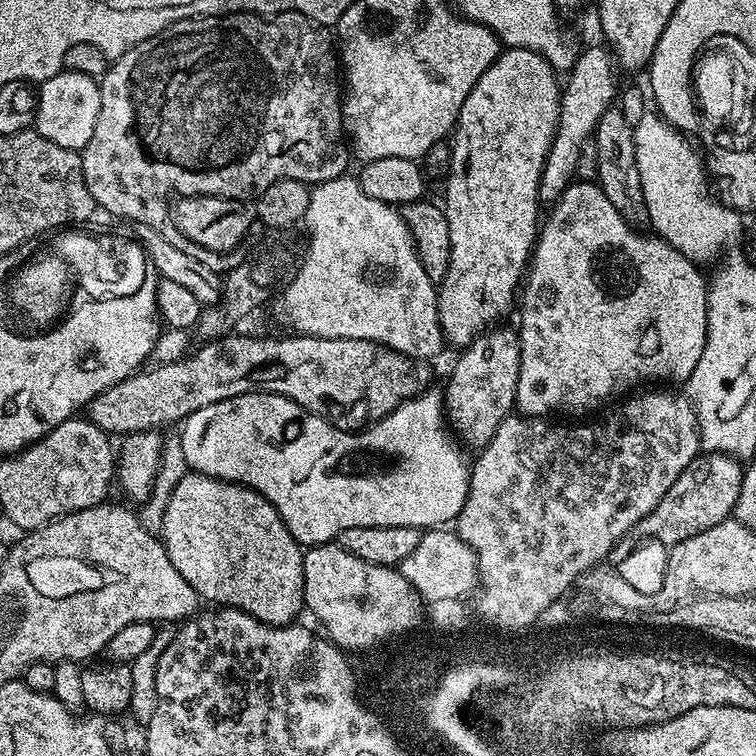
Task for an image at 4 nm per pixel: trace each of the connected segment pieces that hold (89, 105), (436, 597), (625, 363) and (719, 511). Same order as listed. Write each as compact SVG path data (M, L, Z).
M62 71L39 85L34 130L42 134L42 138L50 138L50 142L57 146L83 150L90 142L90 134L94 134L99 109L100 85L97 77Z
M441 526L425 531L421 535L418 546L398 566L400 572L414 586L421 600L433 605L443 605L446 600L460 600L467 592L475 593L478 588L478 573L476 571L476 551L455 531Z
M592 180L573 182L562 194L562 198L551 209L548 221L538 228L536 243L530 257L530 267L526 272L526 283L522 288L524 309L520 312L520 369L518 370L518 390L516 391L516 408L525 416L555 417L561 412L564 418L584 418L595 408L603 409L607 400L615 401L624 398L641 386L648 386L651 380L680 380L687 382L690 374L694 374L694 366L698 366L698 358L702 358L702 350L706 350L708 337L708 286L709 277L700 273L701 265L691 260L674 246L670 246L661 236L637 230L622 218L610 198L600 189L599 183Z
M704 452L696 457L678 479L674 486L666 490L666 498L650 510L642 522L638 522L612 548L611 559L622 561L634 550L636 542L645 538L657 540L669 550L676 544L686 542L686 538L694 538L694 534L702 534L702 530L710 530L710 526L718 526L729 519L736 511L738 490L742 490L742 478L745 465L734 456L727 456L721 452Z

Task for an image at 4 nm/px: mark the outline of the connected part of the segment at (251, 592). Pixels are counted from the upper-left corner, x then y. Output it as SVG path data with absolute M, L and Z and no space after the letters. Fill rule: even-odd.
M189 471L187 476L180 479L178 486L174 486L174 492L170 494L170 502L166 502L166 514L159 535L164 541L164 549L170 562L174 562L174 570L178 570L178 574L182 574L182 578L186 578L186 582L190 582L193 590L200 595L201 601L208 603L209 600L212 603L209 605L245 612L267 624L291 624L299 617L296 616L299 612L305 611L302 545L290 534L290 530L282 522L278 510L274 510L274 506L270 506L270 502L266 502L266 498L262 498L262 494L258 494L252 488L245 488L243 484L232 484L229 480L216 480L212 476L203 476L201 472Z

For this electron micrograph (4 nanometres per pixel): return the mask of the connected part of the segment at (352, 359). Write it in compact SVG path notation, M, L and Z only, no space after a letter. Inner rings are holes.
M225 335L211 339L197 352L189 351L179 360L149 367L149 372L137 370L93 398L86 409L87 419L113 437L123 438L129 432L150 432L164 430L167 424L179 425L190 414L200 412L202 406L210 406L214 402L238 398L247 392L273 392L298 402L298 406L318 414L343 432L358 432L369 424L386 418L386 414L393 412L401 400L411 400L412 397L429 391L431 384L428 383L432 380L432 372L425 361L418 360L415 356L403 356L393 348L375 344L373 340L284 335L288 336L281 340L267 340L264 336Z

